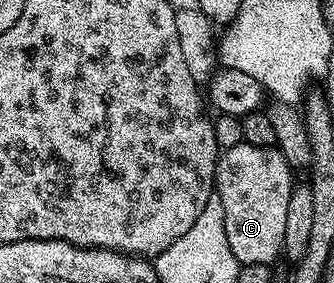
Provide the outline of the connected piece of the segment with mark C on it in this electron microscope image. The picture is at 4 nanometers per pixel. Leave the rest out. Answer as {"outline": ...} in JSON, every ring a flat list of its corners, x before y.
{"outline":[[243,141,233,148,222,151,215,165,215,194,221,200,225,212,225,236,229,236,229,248,237,256,240,267,271,266,275,257,283,254,285,219,289,209,289,196,293,185,293,171,285,156,275,146,257,148]]}

